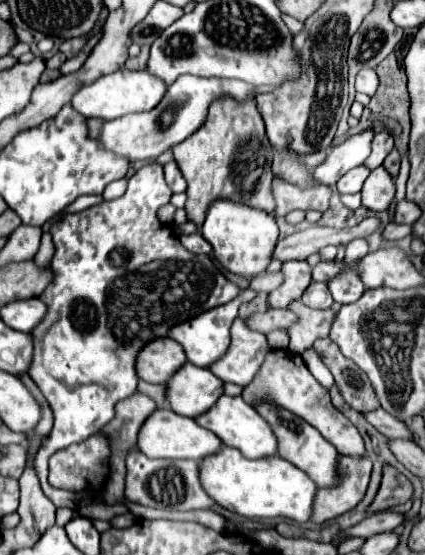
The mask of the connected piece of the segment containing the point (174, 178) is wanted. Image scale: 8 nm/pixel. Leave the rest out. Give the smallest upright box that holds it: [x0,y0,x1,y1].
[163,160,187,192]

